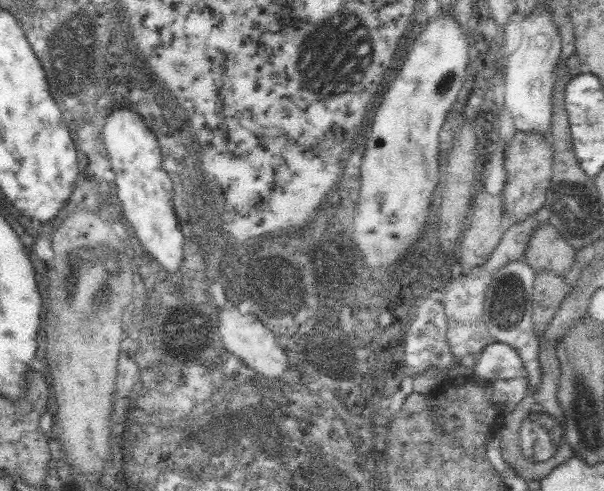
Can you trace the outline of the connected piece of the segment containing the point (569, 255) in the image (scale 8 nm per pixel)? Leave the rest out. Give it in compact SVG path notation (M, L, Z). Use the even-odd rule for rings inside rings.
M544 219L540 220L540 226L530 236L525 260L536 275L542 270L548 270L565 279L565 275L575 264L577 251Z

